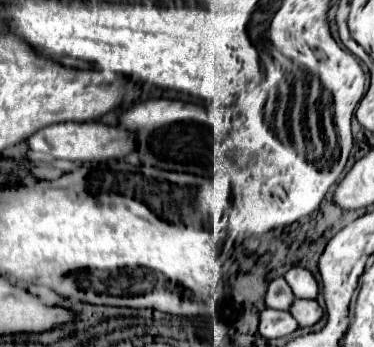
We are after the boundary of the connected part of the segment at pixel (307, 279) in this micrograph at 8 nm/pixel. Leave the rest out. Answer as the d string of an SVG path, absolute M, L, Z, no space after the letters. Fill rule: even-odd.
M290 269L286 275L284 275L286 283L290 285L292 293L296 297L304 297L304 299L316 299L318 295L318 285L316 285L316 279L314 275L308 271L308 269Z

